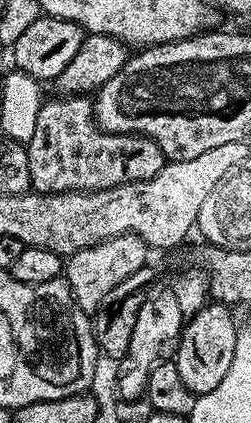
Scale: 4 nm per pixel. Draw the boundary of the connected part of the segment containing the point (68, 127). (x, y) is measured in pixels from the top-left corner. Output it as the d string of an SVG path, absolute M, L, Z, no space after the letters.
M64 94L56 97L58 100L46 99L42 103L39 110L39 119L35 121L35 134L31 134L31 138L27 141L27 149L30 162L30 182L32 191L34 192L98 192L99 190L107 190L114 188L120 184L127 182L139 182L147 178L155 178L155 174L159 174L159 170L163 170L166 158L163 150L159 150L159 146L151 138L146 136L132 136L131 134L115 134L114 132L105 132L97 125L93 119L93 100L88 95L83 96L67 96Z

